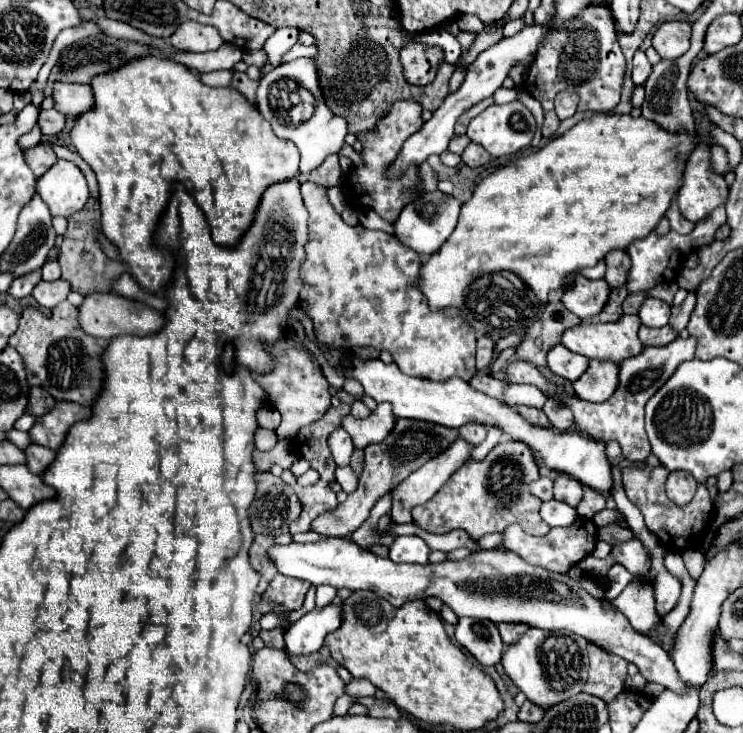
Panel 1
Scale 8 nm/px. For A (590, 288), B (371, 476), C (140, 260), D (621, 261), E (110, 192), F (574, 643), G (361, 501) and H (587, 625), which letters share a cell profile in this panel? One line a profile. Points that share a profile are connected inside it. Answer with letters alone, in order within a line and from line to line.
A
B G
C E
D
F
H

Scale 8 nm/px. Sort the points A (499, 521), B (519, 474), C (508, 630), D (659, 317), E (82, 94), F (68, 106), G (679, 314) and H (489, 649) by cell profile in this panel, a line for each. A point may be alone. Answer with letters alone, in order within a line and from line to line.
A B
C
D
E F
G
H

